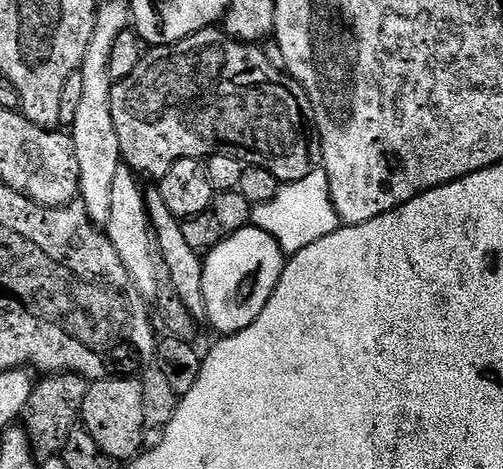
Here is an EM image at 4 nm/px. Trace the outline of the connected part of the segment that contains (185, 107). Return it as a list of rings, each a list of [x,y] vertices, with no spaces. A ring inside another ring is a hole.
[[[220,27],[204,28],[187,38],[174,44],[153,46],[142,55],[139,66],[135,66],[132,74],[127,78],[116,81],[111,90],[111,118],[115,122],[115,130],[119,134],[122,161],[132,168],[134,173],[146,172],[149,176],[160,178],[167,174],[167,170],[180,160],[201,160],[211,156],[230,156],[241,161],[246,166],[262,168],[282,182],[307,178],[320,165],[321,139],[317,136],[317,125],[313,123],[313,107],[309,96],[303,90],[299,81],[293,79],[288,72],[280,72],[267,62],[267,57],[257,44],[247,44],[243,40],[235,40],[228,36]]]

